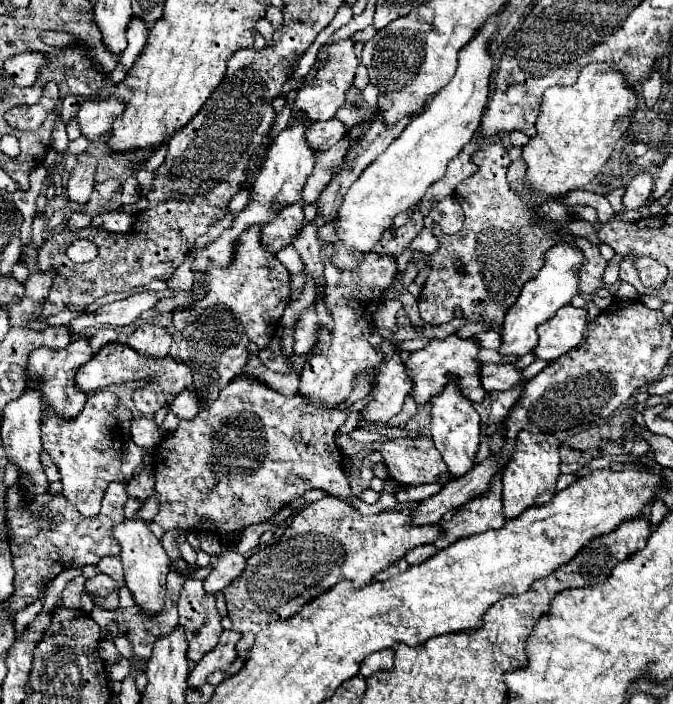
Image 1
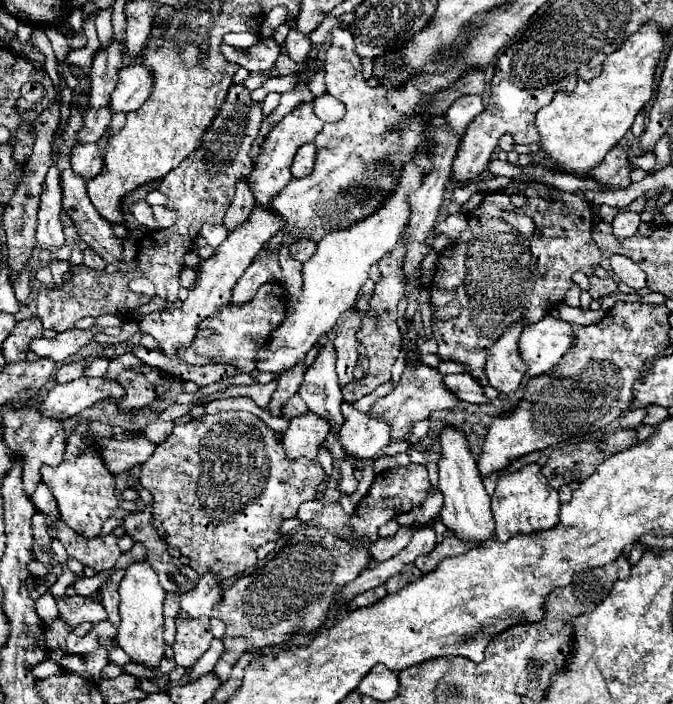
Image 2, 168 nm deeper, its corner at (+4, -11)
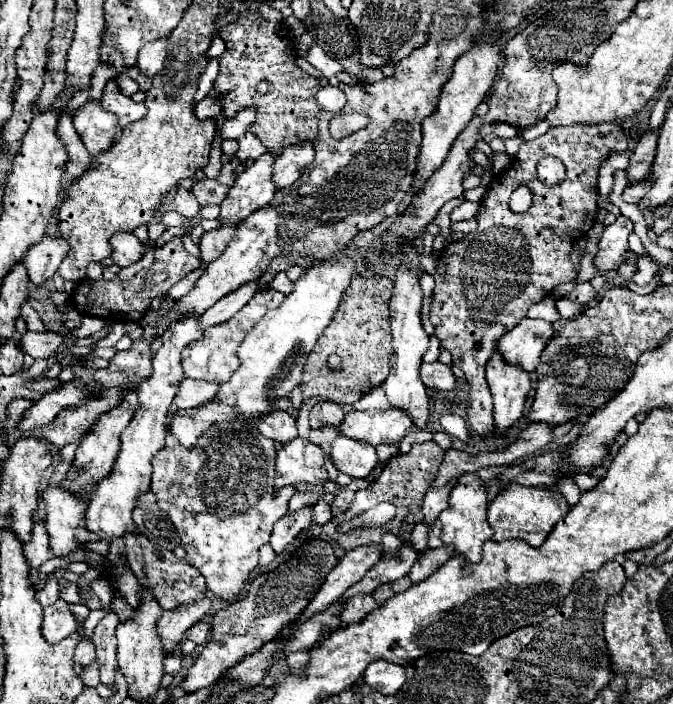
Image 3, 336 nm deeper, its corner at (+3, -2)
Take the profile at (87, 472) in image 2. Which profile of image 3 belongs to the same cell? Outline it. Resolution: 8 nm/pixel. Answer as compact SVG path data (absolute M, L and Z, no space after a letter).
M60 485L44 491L44 503L46 503L46 531L50 537L50 551L54 557L68 557L72 551L76 551L78 545L86 541L98 541L98 535L84 529L84 511L88 509L86 499L78 499L70 495L68 491L62 491Z

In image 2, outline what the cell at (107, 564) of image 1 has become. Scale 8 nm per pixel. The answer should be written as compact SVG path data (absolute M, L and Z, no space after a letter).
M105 582L101 586L101 602L109 614L109 620L119 626L119 592L117 592L117 586L111 584L111 582Z

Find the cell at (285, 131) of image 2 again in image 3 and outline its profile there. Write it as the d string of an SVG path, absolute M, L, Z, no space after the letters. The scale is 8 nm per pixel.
M264 153L260 159L254 161L252 167L248 167L236 183L230 187L224 203L220 205L220 223L236 225L244 221L250 213L256 209L264 207L266 203L272 201L276 187L272 183L272 163L274 163L272 153Z

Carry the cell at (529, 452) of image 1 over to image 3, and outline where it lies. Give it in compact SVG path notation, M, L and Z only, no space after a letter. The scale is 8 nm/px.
M510 483L508 489L500 491L492 505L488 507L488 523L494 531L494 541L506 539L522 539L530 547L540 547L544 539L550 535L558 519L562 519L568 511L568 503L562 495L546 489L546 487L524 487Z

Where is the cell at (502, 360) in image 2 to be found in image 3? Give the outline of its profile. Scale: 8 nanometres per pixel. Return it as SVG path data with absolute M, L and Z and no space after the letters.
M494 353L486 365L486 381L494 397L496 435L504 437L506 431L522 419L524 403L532 387L530 375L520 367L504 363L504 359Z

